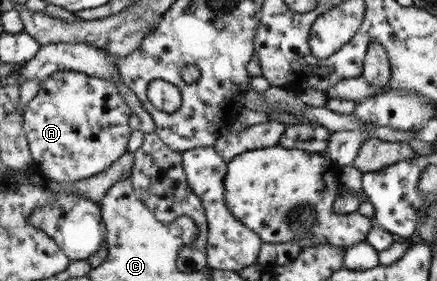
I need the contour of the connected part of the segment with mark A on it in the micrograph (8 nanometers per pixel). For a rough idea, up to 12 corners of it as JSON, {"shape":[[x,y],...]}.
{"shape":[[64,70],[23,114],[31,166],[71,184],[127,152],[116,85]]}

